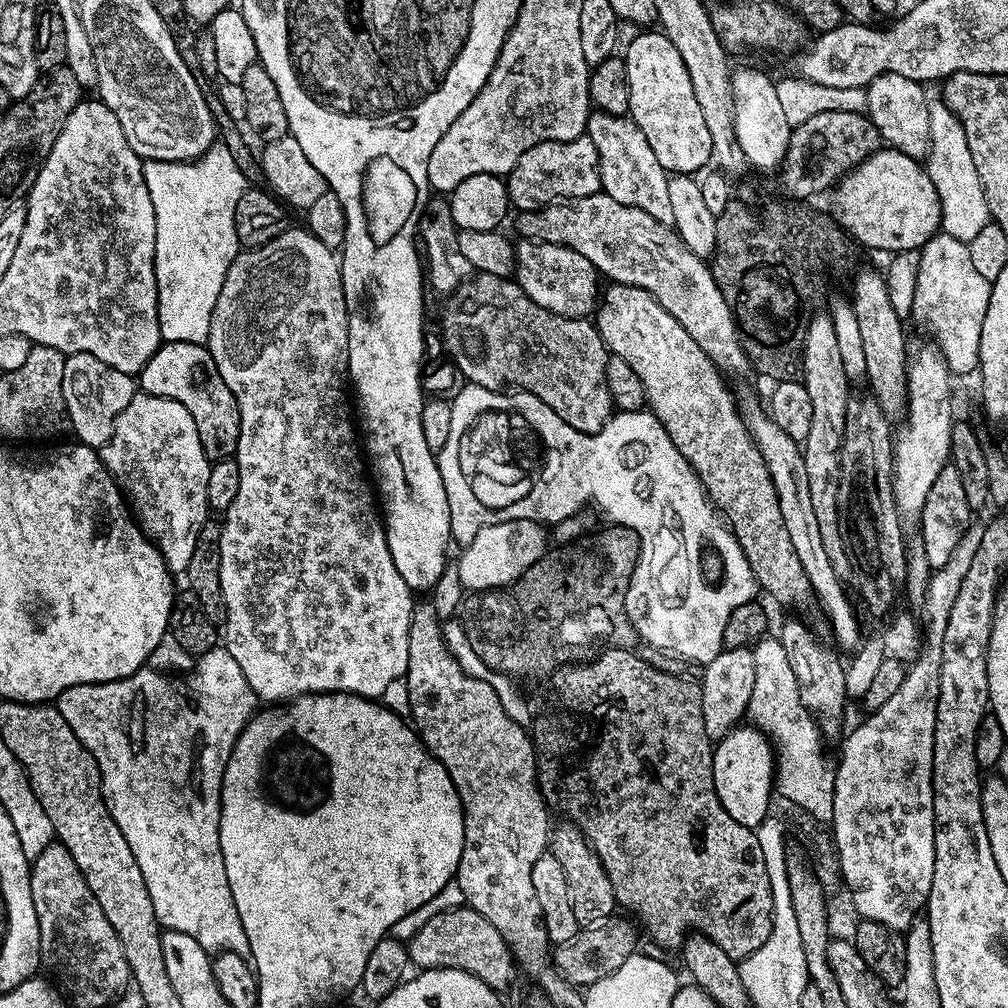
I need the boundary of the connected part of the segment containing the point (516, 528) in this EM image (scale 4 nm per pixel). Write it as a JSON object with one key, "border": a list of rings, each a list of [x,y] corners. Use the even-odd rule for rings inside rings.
{"border":[[[507,520],[485,524],[484,528],[478,530],[474,540],[460,552],[460,561],[455,561],[460,588],[474,593],[513,584],[525,570],[534,566],[534,562],[541,560],[545,552],[549,551],[550,536],[544,532],[547,532],[545,525],[538,524],[535,520]]]}

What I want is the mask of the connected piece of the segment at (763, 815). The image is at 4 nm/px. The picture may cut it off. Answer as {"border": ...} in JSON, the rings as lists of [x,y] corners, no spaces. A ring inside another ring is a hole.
{"border":[[[737,726],[712,750],[714,786],[726,814],[747,828],[756,829],[769,819],[768,803],[774,797],[774,745],[759,728]]]}

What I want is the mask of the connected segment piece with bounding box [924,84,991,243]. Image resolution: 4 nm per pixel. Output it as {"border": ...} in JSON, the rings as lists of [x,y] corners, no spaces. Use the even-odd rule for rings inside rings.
{"border":[[[936,84],[927,85],[924,93],[931,134],[926,167],[935,190],[938,191],[941,231],[947,236],[969,243],[991,221],[989,204],[986,202],[985,191],[981,188],[981,178],[974,168],[973,158],[970,157],[965,134],[960,129],[960,120],[946,106],[941,87]]]}

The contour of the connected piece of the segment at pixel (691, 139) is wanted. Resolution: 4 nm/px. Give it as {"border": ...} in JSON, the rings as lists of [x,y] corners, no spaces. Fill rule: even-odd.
{"border":[[[644,30],[641,36],[636,36],[628,44],[628,49],[623,49],[622,59],[626,66],[626,74],[630,78],[630,106],[628,111],[635,124],[642,130],[642,134],[646,134],[646,142],[650,142],[650,150],[654,150],[658,162],[664,167],[665,172],[669,174],[696,174],[701,170],[709,167],[710,161],[713,159],[712,143],[710,142],[710,129],[706,127],[706,121],[702,119],[702,109],[698,107],[698,98],[694,98],[694,86],[690,83],[690,74],[686,70],[686,62],[682,62],[682,54],[678,54],[678,49],[674,47],[674,42],[670,42],[670,38],[665,36],[660,30]]]}

